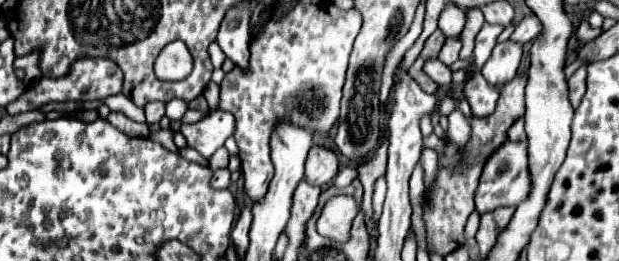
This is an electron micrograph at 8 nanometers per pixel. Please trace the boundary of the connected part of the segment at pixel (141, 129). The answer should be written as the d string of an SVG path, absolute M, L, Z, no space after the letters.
M111 113L109 123L113 123L113 127L117 127L119 131L123 131L131 137L147 137L149 135L147 123L135 123L135 121L127 119L123 113Z

